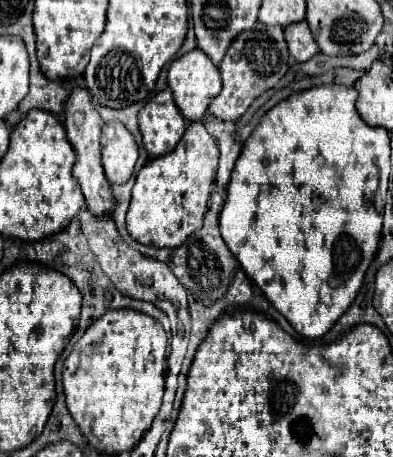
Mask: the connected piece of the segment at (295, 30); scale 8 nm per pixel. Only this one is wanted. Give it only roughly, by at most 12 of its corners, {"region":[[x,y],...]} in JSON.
{"region":[[305,21],[285,27],[291,57],[299,63],[317,53]]}

